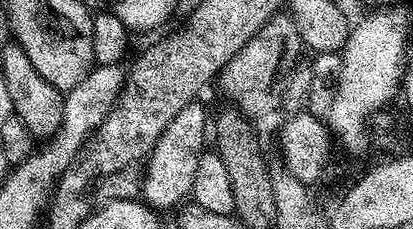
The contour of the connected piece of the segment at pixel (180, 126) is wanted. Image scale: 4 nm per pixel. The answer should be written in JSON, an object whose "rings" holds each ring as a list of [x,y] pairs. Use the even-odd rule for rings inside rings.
{"rings":[[[195,102],[184,106],[184,110],[180,110],[172,122],[168,122],[164,134],[160,134],[156,146],[144,161],[140,196],[155,210],[177,209],[190,196],[192,181],[196,178],[196,166],[200,166],[204,151],[202,143],[208,140],[208,116],[206,120],[206,112],[200,104]]]}

